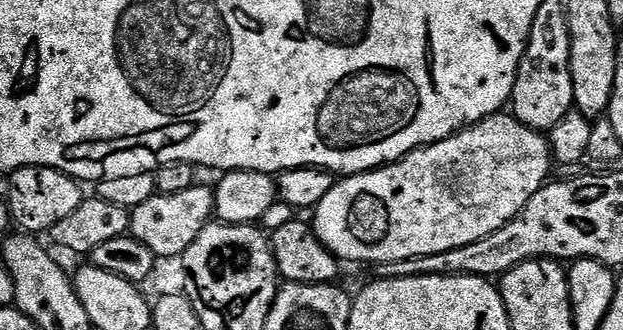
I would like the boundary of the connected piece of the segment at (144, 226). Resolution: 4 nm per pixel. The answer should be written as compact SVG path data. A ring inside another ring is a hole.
M194 184L191 188L174 194L153 194L131 211L132 237L147 244L147 248L151 248L154 259L180 259L209 225L215 214L213 190L201 185Z

